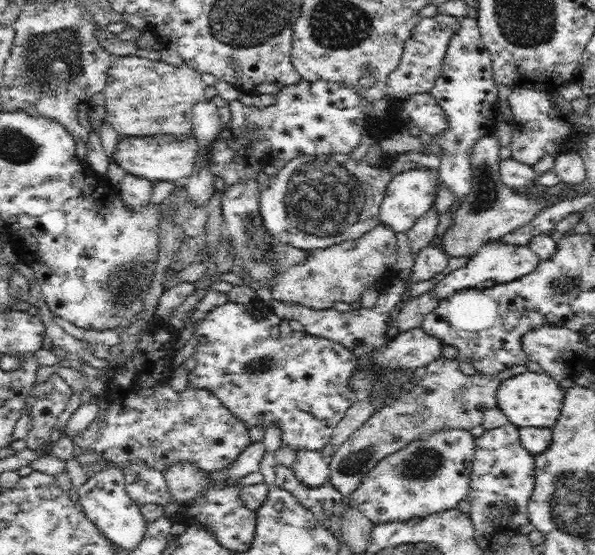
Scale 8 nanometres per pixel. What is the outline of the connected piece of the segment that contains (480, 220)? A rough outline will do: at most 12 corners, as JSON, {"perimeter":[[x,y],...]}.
{"perimeter":[[496,136],[471,155],[471,191],[438,238],[472,257],[524,226],[545,203],[499,177]]}

